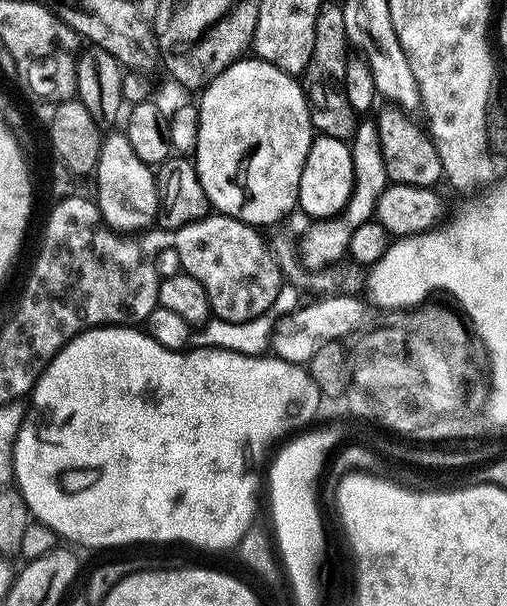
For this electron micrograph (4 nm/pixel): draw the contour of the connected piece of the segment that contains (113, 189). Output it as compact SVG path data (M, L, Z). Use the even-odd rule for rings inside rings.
M111 130L100 145L96 168L98 195L96 202L107 224L123 233L138 233L158 218L158 181L151 164L140 161L128 137L121 130Z

